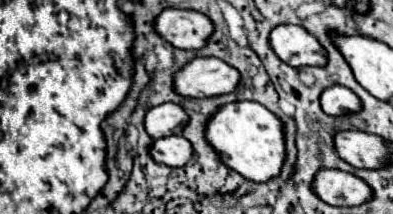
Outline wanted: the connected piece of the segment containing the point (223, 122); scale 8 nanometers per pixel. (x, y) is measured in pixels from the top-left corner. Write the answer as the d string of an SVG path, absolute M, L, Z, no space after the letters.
M233 101L221 105L205 125L205 141L215 149L223 165L257 183L277 177L285 159L281 121L255 101Z

